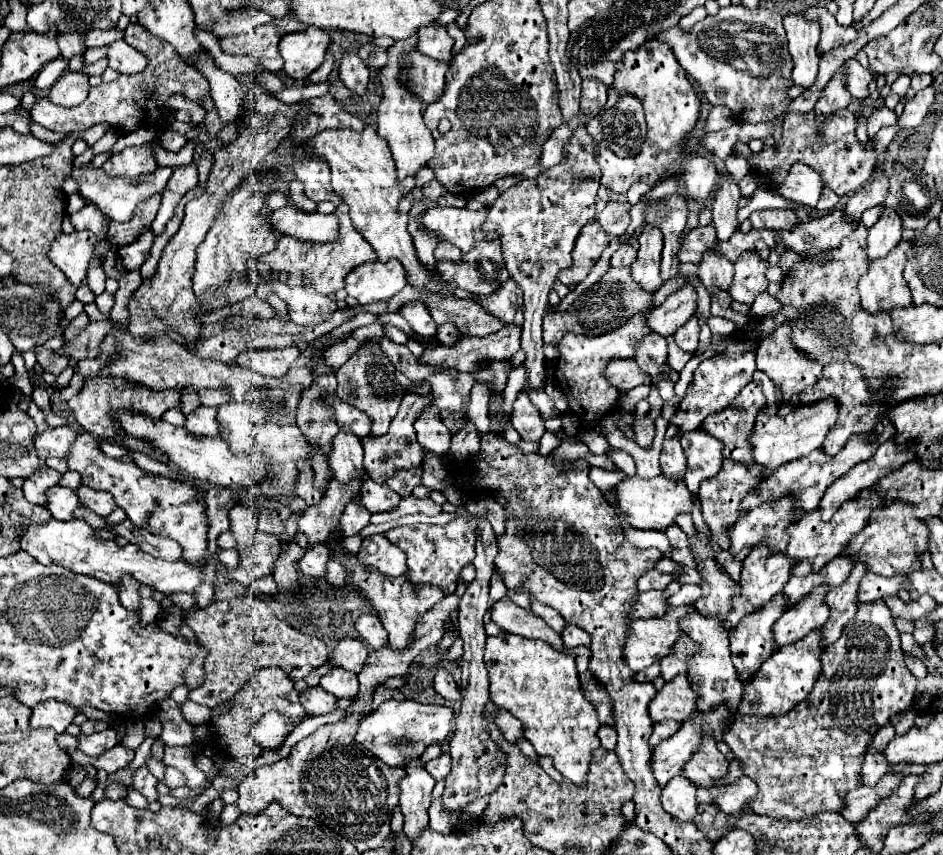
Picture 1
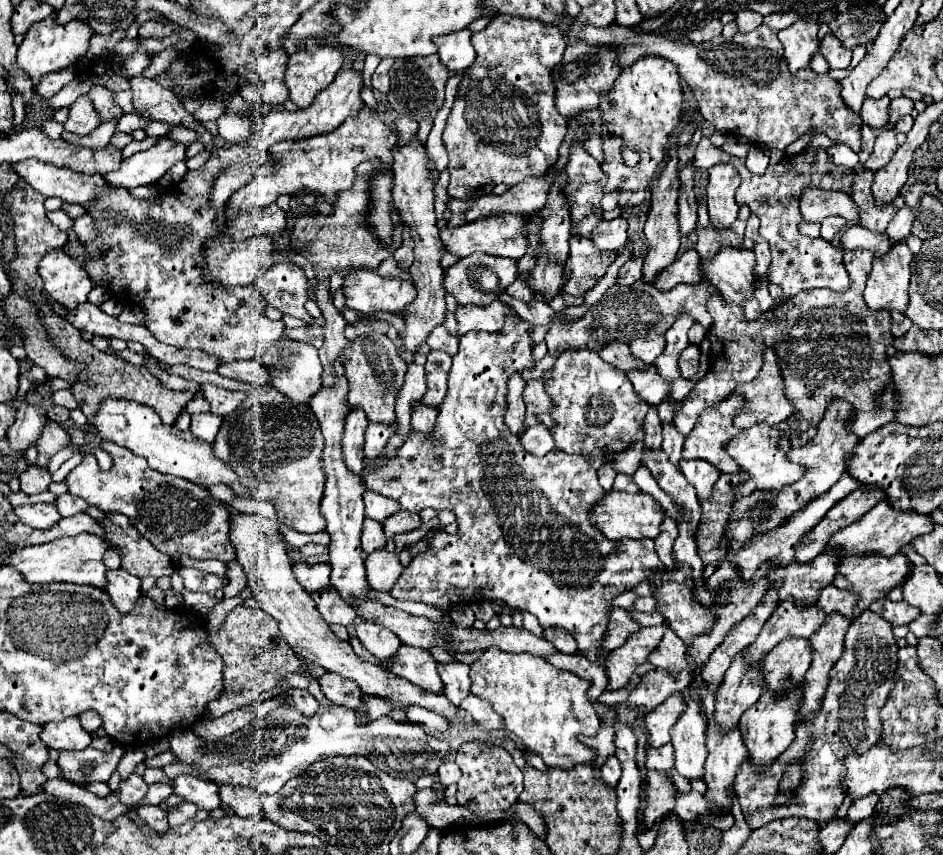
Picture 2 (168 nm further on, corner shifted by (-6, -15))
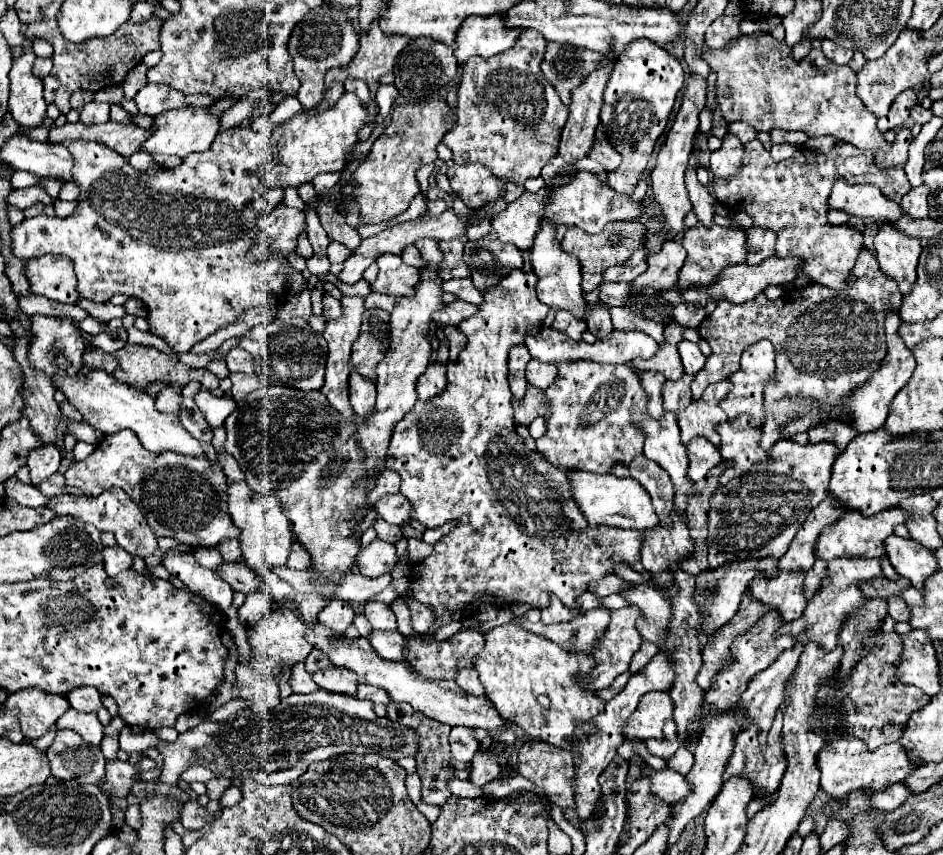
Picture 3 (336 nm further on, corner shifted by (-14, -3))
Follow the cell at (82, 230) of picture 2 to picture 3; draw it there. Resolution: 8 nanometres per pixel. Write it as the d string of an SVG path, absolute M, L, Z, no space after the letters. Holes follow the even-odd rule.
M57 199L53 203L53 207L55 207L57 217L71 217L75 213L75 209L77 209L77 203L75 201L61 201L61 199Z

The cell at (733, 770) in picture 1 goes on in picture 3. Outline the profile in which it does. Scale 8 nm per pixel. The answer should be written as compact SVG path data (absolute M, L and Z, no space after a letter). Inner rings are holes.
M680 747L677 752L667 760L667 766L682 775L686 775L694 764L694 756L692 751L687 748Z

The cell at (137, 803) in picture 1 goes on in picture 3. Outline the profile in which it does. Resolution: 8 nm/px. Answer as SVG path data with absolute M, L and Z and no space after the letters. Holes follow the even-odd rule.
M187 801L181 810L180 821L184 828L195 831L205 827L209 819L207 807L203 807L199 801Z

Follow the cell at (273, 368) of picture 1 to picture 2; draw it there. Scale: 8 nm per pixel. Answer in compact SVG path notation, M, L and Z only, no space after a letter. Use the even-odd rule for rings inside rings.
M251 359L251 361L231 361L231 363L221 363L221 367L217 369L217 373L221 377L227 379L235 379L239 383L247 383L247 385L265 385L267 379L267 369Z

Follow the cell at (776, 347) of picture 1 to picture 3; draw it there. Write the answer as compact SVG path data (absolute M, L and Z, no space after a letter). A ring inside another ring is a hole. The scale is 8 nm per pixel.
M761 339L759 343L751 345L743 353L743 357L741 357L741 369L735 375L731 375L733 389L723 399L721 409L729 415L729 419L735 419L741 413L747 413L749 421L753 425L761 427L763 425L763 387L767 387L767 383L771 383L771 379L775 379L775 349L771 347L771 341Z

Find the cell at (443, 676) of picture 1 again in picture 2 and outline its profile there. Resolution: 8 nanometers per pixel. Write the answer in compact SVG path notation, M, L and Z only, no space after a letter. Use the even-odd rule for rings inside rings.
M401 645L397 653L389 659L383 659L381 665L389 667L393 675L411 681L413 685L443 693L443 685L439 683L439 673L435 669L435 659L425 649Z

